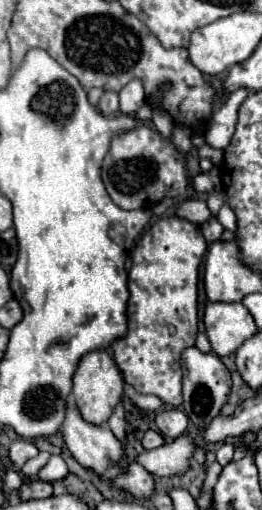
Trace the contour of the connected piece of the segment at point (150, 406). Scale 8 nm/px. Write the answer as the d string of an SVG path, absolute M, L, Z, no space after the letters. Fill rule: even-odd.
M125 384L124 396L127 396L135 405L148 412L153 412L163 406L161 400L156 396L139 394L134 391L134 388L129 384Z

